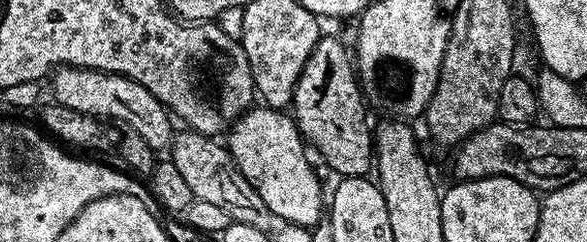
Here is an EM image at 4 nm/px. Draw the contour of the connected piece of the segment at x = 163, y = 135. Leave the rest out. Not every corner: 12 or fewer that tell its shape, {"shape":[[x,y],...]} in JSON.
{"shape":[[95,68],[57,69],[53,99],[117,122],[155,150],[175,121],[140,82]]}

